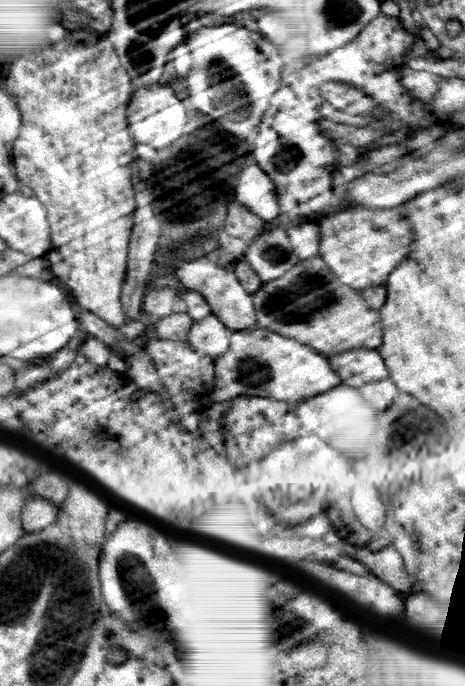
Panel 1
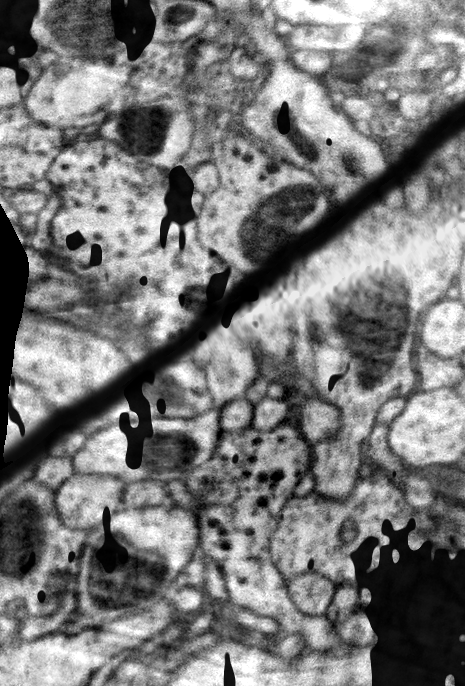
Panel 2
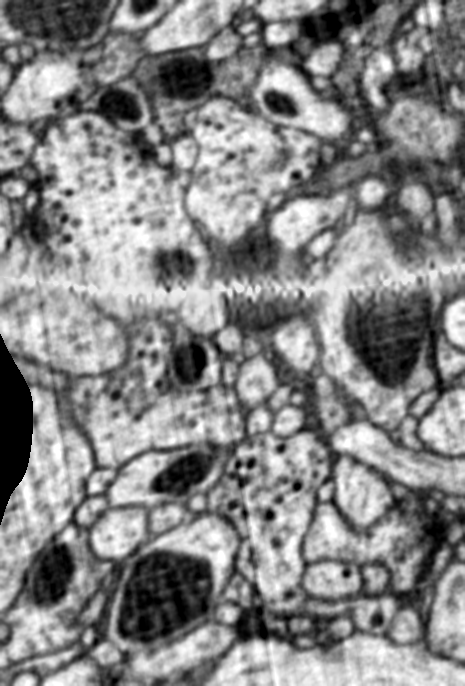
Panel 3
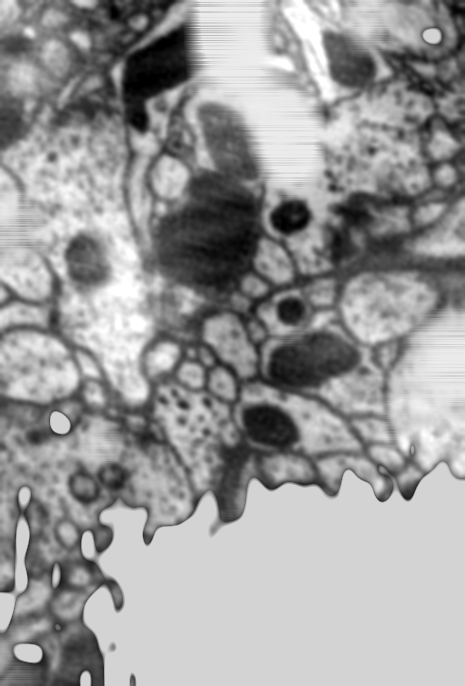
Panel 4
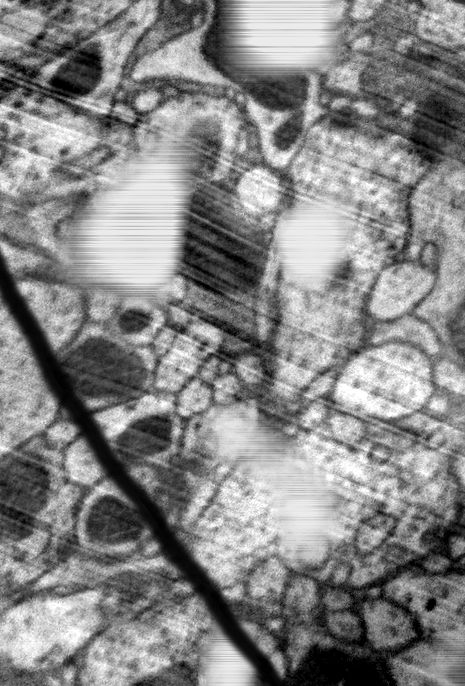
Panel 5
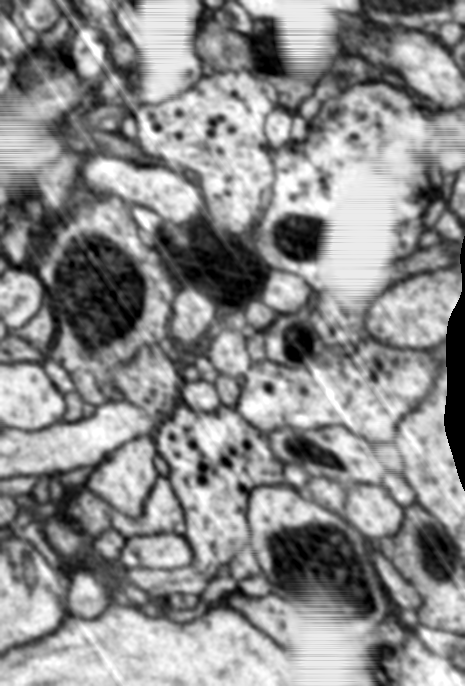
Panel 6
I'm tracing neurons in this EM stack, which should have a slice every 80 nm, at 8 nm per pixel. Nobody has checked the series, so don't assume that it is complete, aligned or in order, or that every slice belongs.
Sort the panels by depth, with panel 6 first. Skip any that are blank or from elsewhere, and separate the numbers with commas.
6, 3, 2, 4, 5, 1

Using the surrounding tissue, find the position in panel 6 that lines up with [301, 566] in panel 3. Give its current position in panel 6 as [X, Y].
[185, 541]

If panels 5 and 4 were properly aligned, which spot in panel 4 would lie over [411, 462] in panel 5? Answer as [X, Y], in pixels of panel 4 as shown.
[4, 444]

